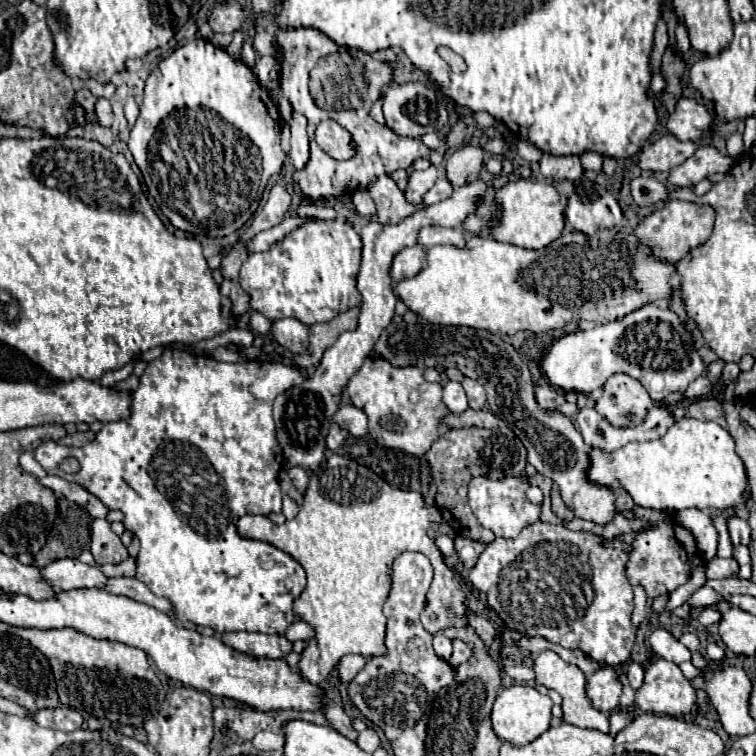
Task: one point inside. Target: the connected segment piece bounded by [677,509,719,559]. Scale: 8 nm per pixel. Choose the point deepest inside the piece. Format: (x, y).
(698, 522)

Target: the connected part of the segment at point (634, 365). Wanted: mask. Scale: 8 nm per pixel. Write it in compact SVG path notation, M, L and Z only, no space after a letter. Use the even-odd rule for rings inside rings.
M657 305L633 311L623 321L595 325L593 329L557 339L541 367L553 387L585 395L603 387L611 375L625 373L641 381L653 401L663 401L669 393L685 391L691 381L707 375L707 365L693 343L691 331L685 329L677 313Z

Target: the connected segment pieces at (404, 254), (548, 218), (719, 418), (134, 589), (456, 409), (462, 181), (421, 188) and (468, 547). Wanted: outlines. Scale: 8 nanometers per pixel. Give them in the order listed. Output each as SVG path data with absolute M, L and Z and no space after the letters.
M419 245L413 247L405 247L403 251L399 251L399 255L393 259L391 265L391 277L395 283L415 277L421 269L425 267L425 249Z
M517 179L499 189L495 199L501 205L501 217L497 227L489 229L489 235L497 241L519 245L525 249L543 249L563 233L563 213L567 207L567 197L559 193L551 183Z
M716 398L712 399L695 399L693 403L689 403L687 411L691 417L695 419L703 419L703 421L715 421L721 427L725 427L725 417L721 411L722 402Z
M117 577L117 579L107 579L105 583L105 589L113 595L123 595L123 597L129 597L129 599L135 599L139 603L145 603L145 605L151 605L171 617L175 617L175 613L171 611L171 603L167 603L167 599L159 599L155 597L145 583L139 583L135 577Z
M449 381L443 387L443 401L449 407L449 411L453 411L453 413L463 413L469 407L465 389L461 387L461 383L453 383L453 381Z
M461 147L453 155L447 157L447 179L453 187L461 187L467 183L473 183L479 179L481 167L483 167L483 147Z
M433 165L429 169L425 169L425 171L413 171L409 175L409 187L405 191L407 201L421 203L423 195L433 187L435 179L437 179L437 169Z
M457 535L455 537L455 551L457 551L461 563L467 569L471 569L477 563L479 555L485 551L485 543L479 543L479 541L473 541L473 539L467 539L467 537Z

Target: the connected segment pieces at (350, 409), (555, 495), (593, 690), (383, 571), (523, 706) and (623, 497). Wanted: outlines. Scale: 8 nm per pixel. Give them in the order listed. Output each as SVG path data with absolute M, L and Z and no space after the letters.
M343 405L337 413L335 413L335 423L339 423L341 427L347 427L347 431L353 437L363 437L367 435L367 415L353 407L353 405Z
M557 487L551 489L551 501L553 501L553 511L555 511L557 517L561 517L561 519L573 519L573 513L565 507L565 503L563 503Z
M603 667L589 677L587 695L593 703L593 707L597 707L605 715L609 715L611 711L615 711L619 707L621 689L623 689L623 685L619 681L617 671L613 667Z
M331 455L327 459L327 465L319 467L311 475L305 501L293 521L277 525L265 515L245 515L239 519L237 529L243 537L267 541L279 547L281 551L297 559L307 571L307 587L303 595L299 595L299 599L295 601L295 615L315 627L315 637L307 641L307 649L303 651L299 661L299 671L303 671L305 679L309 679L311 683L321 683L337 667L341 657L349 653L359 653L365 657L387 653L385 647L387 619L383 615L383 603L387 601L391 591L391 565L395 557L401 555L403 551L419 551L427 555L435 571L433 583L427 591L425 609L421 611L423 627L431 635L437 635L447 627L467 627L467 605L465 605L467 595L461 589L461 583L457 583L453 571L445 565L439 547L427 535L429 525L435 521L441 521L441 513L435 505L427 505L421 493L393 489L371 469L339 455Z
M511 685L511 687L503 689L497 695L495 703L493 703L493 711L491 711L493 731L503 741L509 741L509 743L515 743L515 745L527 745L549 729L549 725L551 725L551 707L553 707L551 697L539 693L535 687Z
M615 489L613 491L615 493L615 507L617 507L617 511L621 511L621 513L627 513L627 511L631 511L633 507L635 507L635 503L633 503L633 499L631 499L631 495L625 491L625 489Z

